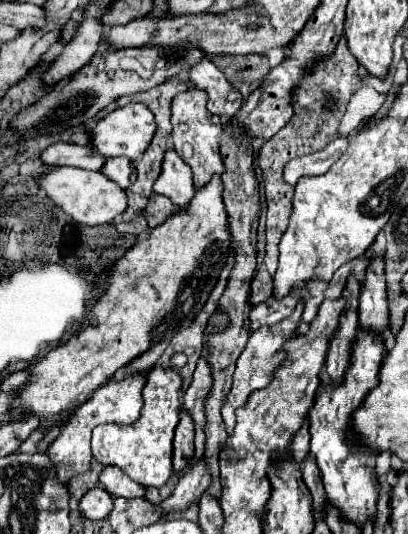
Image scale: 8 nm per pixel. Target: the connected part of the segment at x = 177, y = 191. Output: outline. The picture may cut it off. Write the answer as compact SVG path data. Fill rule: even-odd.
M172 147L166 149L166 157L162 161L162 173L154 183L154 191L170 197L178 209L186 207L194 197L196 189L190 167L182 161L182 157L178 157L178 153L174 153Z

